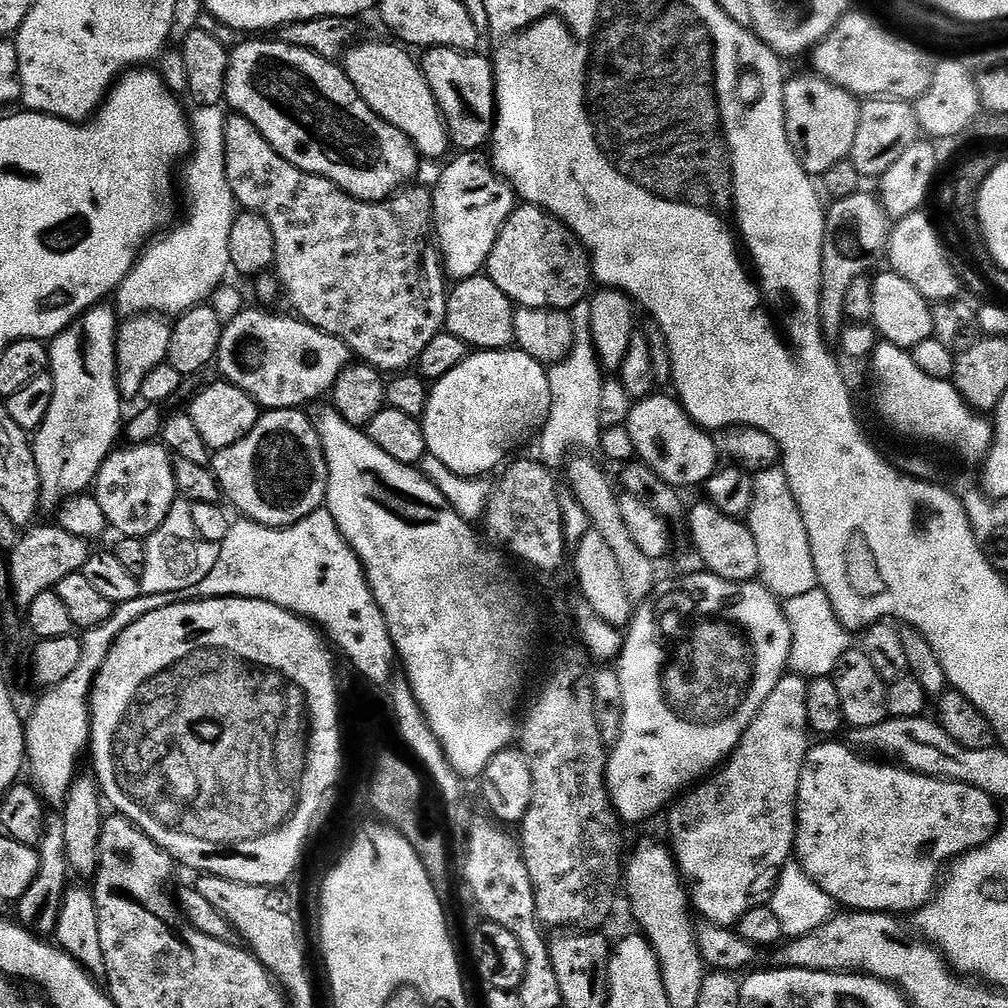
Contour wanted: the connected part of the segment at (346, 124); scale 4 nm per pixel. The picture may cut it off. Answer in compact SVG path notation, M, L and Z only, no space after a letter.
M264 38L249 40L252 40L249 44L231 49L224 100L229 109L232 107L239 115L245 116L264 135L278 155L290 161L295 168L315 176L325 176L358 200L384 202L415 181L412 179L422 163L420 153L402 130L390 126L390 122L370 110L339 63L293 44L267 44Z

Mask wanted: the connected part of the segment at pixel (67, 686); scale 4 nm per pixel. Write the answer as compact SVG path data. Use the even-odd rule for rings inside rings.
M175 592L153 596L141 594L138 598L134 598L134 602L119 605L112 616L106 622L102 622L102 626L87 629L80 640L80 657L76 669L67 678L62 678L62 682L47 689L43 693L45 696L37 702L32 717L29 720L27 717L26 764L29 769L32 767L31 779L35 787L46 797L47 803L49 800L56 806L63 805L72 781L78 775L76 763L80 760L80 751L83 748L85 751L90 740L92 684L96 680L96 671L102 666L113 642L120 636L122 630L126 630L138 618L142 618L148 612L165 608L167 604L175 604L177 600Z

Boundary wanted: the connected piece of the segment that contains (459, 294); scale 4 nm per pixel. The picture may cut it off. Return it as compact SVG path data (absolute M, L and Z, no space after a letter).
M486 274L461 280L455 287L448 292L448 305L444 315L444 328L447 332L476 350L503 350L509 347L514 341L514 305L508 296L502 294L502 290L498 290L498 286L494 286L494 282Z

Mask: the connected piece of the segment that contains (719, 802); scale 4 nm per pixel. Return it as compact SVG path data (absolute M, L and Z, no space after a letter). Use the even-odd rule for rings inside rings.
M785 674L780 677L778 686L770 690L766 702L758 710L758 714L750 722L750 726L742 734L736 749L731 756L725 759L724 763L719 765L707 778L701 779L691 790L685 791L667 809L668 815L668 836L672 839L670 851L676 857L676 867L679 871L681 881L688 893L688 899L691 907L701 912L703 919L709 924L722 924L725 926L739 925L742 914L746 910L757 908L760 904L768 904L772 899L773 892L776 891L776 882L780 879L780 872L784 865L789 863L790 857L794 852L796 842L796 795L800 785L800 775L804 769L804 758L808 754L810 747L810 729L808 719L806 718L806 690L808 689L808 680L803 675Z

